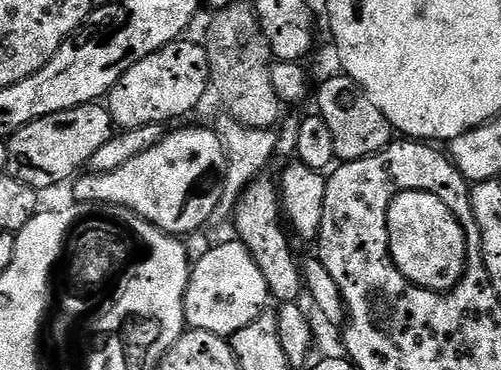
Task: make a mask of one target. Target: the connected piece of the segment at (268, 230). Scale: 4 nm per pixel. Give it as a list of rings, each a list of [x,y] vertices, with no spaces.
[[[293,164],[290,170],[281,174],[281,198],[269,182],[257,182],[245,190],[241,203],[237,206],[237,234],[239,241],[248,248],[251,256],[263,272],[269,285],[269,293],[278,303],[295,302],[303,294],[303,274],[299,262],[293,259],[289,238],[277,222],[265,218],[261,222],[261,206],[285,205],[285,214],[293,221],[293,226],[309,240],[316,239],[323,216],[323,196],[325,195],[326,175],[320,170],[312,170],[300,164]]]

